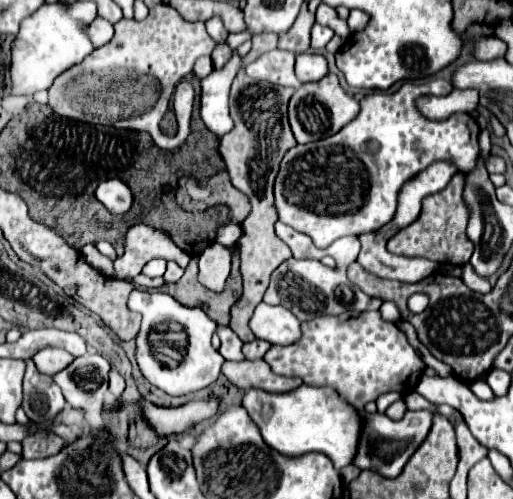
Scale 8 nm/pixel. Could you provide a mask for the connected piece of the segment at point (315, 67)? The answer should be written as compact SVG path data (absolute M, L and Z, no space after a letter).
M304 52L296 56L296 78L300 82L314 82L324 78L324 74L328 74L328 64L326 58L322 54L314 54L314 52Z

